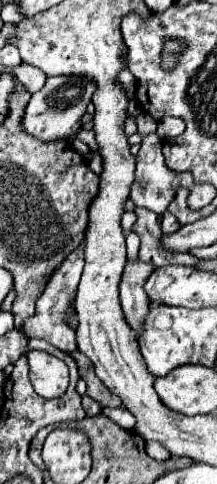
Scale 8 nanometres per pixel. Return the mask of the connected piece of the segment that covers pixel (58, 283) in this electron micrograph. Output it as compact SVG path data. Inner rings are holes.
M83 241L75 251L71 251L71 255L67 256L67 259L63 261L63 265L51 275L51 281L49 281L47 289L37 299L35 315L25 319L25 323L21 325L21 333L27 339L45 339L47 343L51 343L53 347L57 347L57 349L61 349L65 353L73 353L77 349L75 329L69 327L67 317L73 315L73 303L75 303L75 297L77 297L77 283L80 281L85 264L84 247L85 242Z

